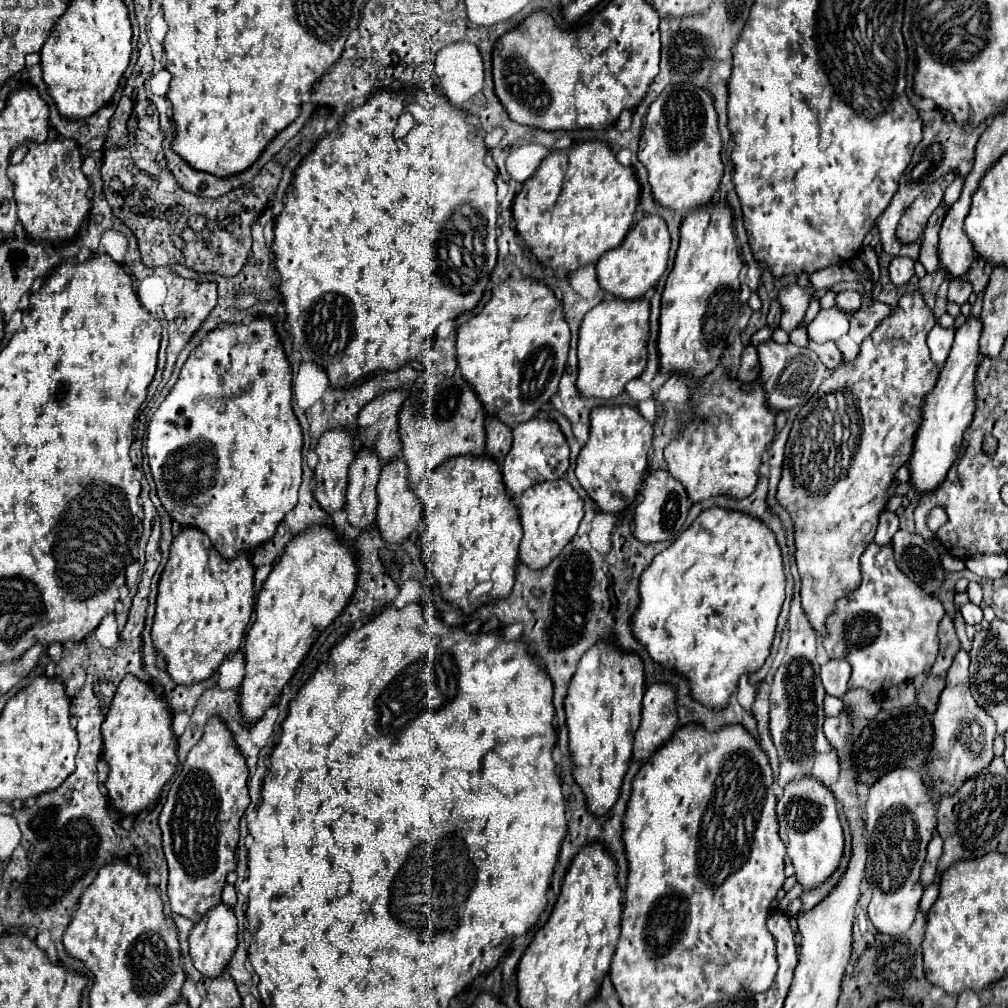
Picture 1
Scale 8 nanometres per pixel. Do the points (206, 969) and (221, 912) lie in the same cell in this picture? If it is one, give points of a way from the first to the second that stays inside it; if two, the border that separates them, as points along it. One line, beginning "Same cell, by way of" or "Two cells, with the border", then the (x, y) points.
Same cell, by way of (211, 957), (225, 931)

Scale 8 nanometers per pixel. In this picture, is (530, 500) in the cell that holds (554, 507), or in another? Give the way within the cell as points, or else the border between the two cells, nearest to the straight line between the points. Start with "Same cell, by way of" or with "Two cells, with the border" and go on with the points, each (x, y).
Same cell, by way of (536, 499)

